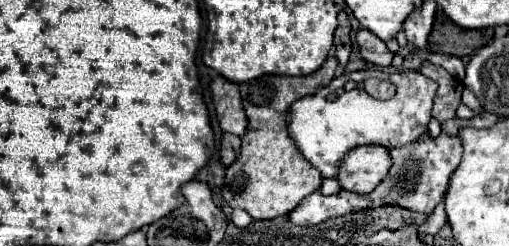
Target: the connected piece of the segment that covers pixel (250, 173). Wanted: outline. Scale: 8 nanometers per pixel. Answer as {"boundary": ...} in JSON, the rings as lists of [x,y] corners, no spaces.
{"boundary":[[[330,55],[324,65],[310,75],[262,75],[240,85],[250,125],[242,137],[238,161],[226,169],[226,179],[222,185],[222,195],[232,209],[246,209],[254,219],[274,219],[290,213],[306,195],[320,187],[320,171],[316,171],[316,167],[304,159],[296,141],[288,133],[288,111],[296,99],[314,95],[326,87],[334,79],[336,67],[338,59]]]}

